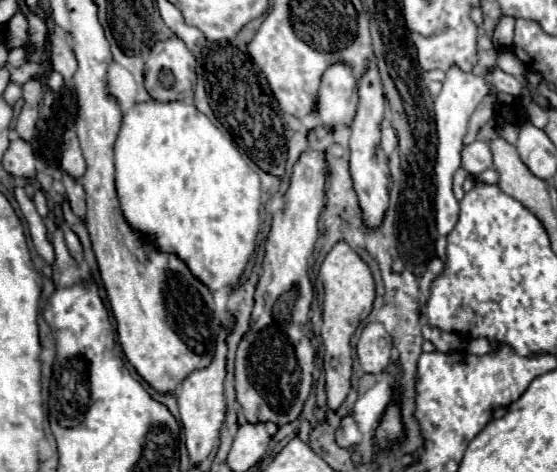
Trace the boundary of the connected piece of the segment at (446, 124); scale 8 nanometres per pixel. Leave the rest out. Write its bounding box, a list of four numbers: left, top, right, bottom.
[435,65,521,235]

